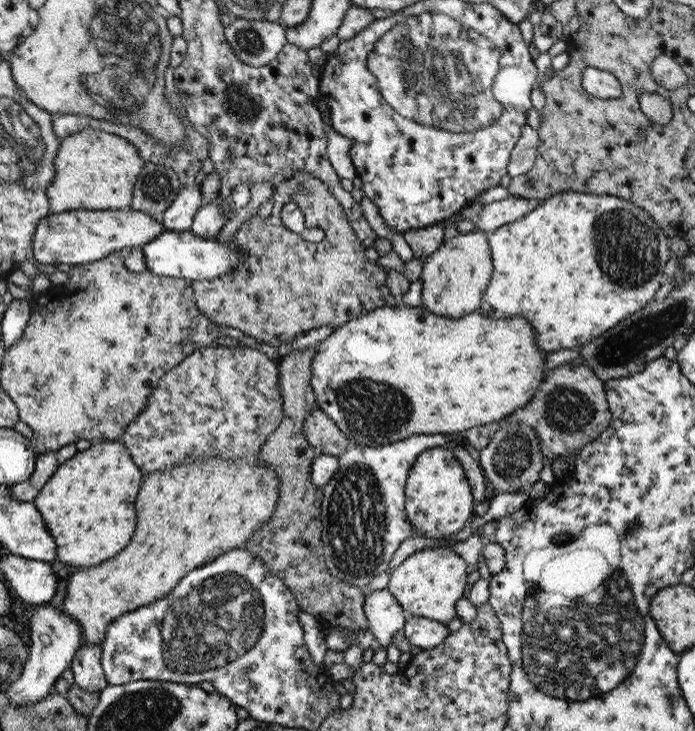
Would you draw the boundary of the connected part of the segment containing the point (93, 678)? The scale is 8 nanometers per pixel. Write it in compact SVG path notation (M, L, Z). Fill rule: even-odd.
M101 644L83 645L76 654L70 669L74 682L87 692L99 693L109 686L101 668Z

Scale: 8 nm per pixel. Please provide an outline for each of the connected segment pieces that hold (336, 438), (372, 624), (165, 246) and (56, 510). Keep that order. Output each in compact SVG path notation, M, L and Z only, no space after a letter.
M317 404L306 415L304 434L318 453L340 457L351 440Z
M388 589L366 593L364 612L368 629L379 647L393 645L393 637L403 631L407 619L406 611Z
M191 229L185 231L164 231L153 241L142 246L148 271L158 276L184 278L188 281L215 280L224 274L234 272L244 262L244 251L232 240L220 242L218 236L200 237Z
M99 440L60 464L33 500L57 542L57 561L93 567L124 550L136 530L134 500L144 481L122 440Z

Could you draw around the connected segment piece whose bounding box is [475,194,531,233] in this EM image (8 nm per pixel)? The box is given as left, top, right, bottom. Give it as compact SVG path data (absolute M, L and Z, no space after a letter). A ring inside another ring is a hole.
M510 194L503 200L484 204L475 227L488 233L507 223L524 218L530 212L530 202L527 199Z

